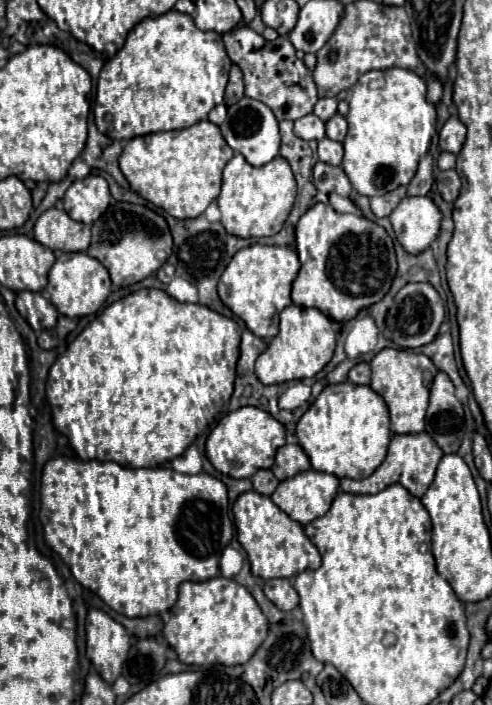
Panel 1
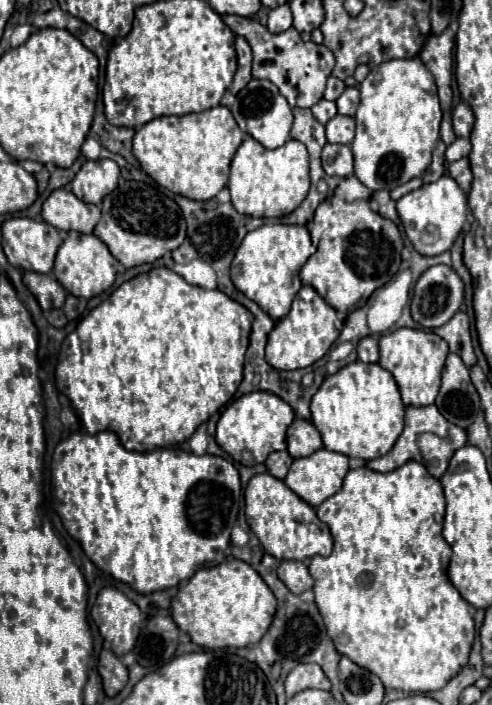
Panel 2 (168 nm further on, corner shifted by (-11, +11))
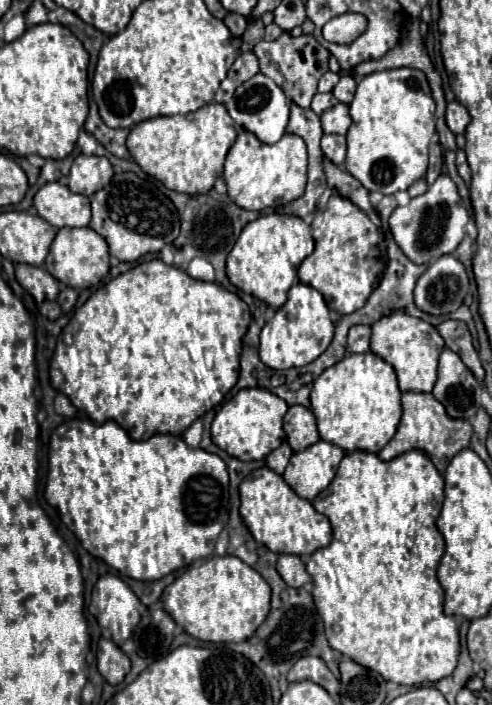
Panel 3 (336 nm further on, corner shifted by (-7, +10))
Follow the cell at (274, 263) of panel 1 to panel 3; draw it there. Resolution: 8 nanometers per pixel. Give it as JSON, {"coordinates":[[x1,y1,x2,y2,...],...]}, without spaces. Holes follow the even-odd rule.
{"coordinates":[[294,214,260,216,244,226,240,238,228,254,226,274,236,288,260,298,278,310,286,302,290,286,296,282,296,270,300,262,310,256,312,250,314,238,310,226,302,218]]}

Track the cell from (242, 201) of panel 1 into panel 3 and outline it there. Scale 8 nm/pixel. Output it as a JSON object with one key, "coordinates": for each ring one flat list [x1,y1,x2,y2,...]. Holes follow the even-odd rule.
{"coordinates":[[240,130,224,164,228,196,246,210,264,210,296,200,306,188,306,164,306,144,300,136,286,132,276,144,264,144,252,132]]}

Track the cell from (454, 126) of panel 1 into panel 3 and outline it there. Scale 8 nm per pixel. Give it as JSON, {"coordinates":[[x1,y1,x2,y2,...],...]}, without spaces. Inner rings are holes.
{"coordinates":[[452,100,446,104,446,124,454,134,462,134,466,130,468,122,470,122,470,114,460,102]]}

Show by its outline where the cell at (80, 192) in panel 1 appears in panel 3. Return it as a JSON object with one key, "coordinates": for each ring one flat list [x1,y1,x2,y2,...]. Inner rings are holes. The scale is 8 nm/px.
{"coordinates":[[78,154,68,174,68,188,76,194,92,196,100,186,106,186,112,178,112,164,106,156]]}

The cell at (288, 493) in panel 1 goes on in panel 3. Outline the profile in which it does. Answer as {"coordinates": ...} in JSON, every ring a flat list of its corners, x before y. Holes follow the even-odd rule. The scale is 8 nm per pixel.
{"coordinates":[[318,440,302,452,294,452,282,478,306,500,314,500,332,482,344,450,326,440]]}

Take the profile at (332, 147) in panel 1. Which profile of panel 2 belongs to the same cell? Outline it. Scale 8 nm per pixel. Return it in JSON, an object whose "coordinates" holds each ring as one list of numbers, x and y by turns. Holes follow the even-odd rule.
{"coordinates":[[336,115,332,121,326,123,326,137,328,137,328,143,350,145,354,139,354,119]]}

